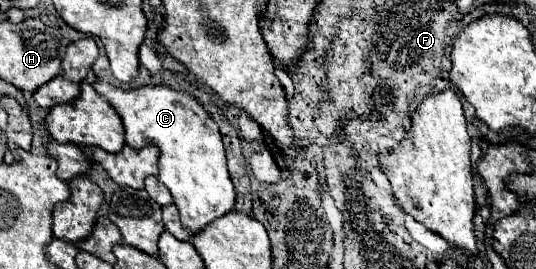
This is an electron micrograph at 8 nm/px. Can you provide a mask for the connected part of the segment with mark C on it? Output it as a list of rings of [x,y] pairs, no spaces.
[[[96,78],[96,92],[110,100],[124,122],[126,144],[156,144],[160,148],[158,180],[172,192],[174,204],[180,210],[182,224],[190,234],[198,232],[216,216],[224,216],[234,208],[234,186],[228,176],[224,144],[218,124],[188,92],[170,86],[140,86],[122,90],[104,78]]]

